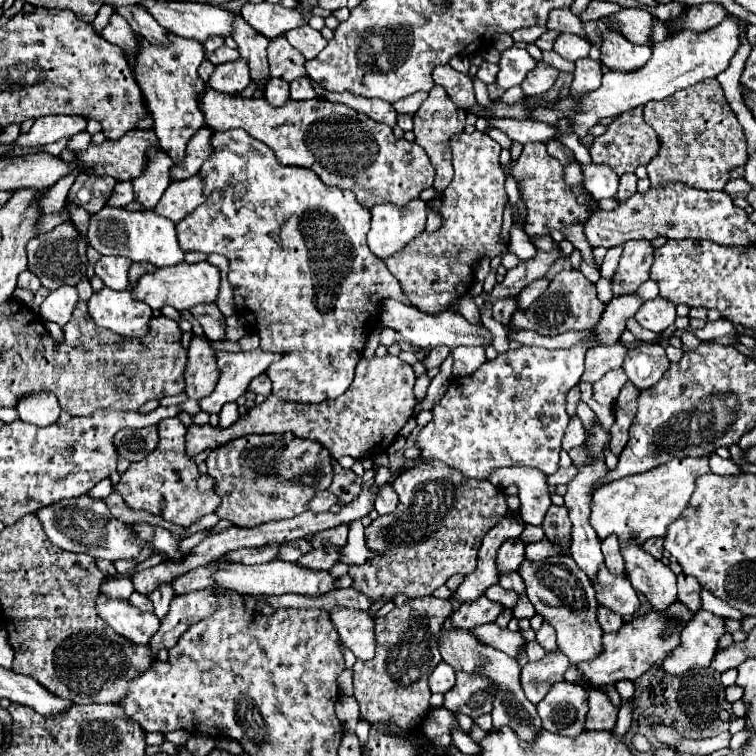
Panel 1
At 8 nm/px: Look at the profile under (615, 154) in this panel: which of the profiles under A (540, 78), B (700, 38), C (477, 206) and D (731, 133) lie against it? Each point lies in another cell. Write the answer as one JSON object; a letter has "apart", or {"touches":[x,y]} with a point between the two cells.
{"A":"apart","B":{"touches":[629,110]},"C":"apart","D":{"touches":[655,133]}}

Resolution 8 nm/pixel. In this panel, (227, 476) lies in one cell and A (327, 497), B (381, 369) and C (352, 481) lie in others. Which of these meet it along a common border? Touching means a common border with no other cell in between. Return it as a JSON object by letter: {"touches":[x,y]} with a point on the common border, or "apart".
{"A":{"touches":[313,496]},"B":{"touches":[278,433]},"C":{"touches":[333,473]}}

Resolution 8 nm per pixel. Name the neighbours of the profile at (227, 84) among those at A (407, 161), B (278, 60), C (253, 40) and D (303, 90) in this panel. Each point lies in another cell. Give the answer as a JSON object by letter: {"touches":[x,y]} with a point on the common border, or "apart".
{"A":{"touches":[222,91]},"B":"apart","C":{"touches":[248,66]},"D":"apart"}

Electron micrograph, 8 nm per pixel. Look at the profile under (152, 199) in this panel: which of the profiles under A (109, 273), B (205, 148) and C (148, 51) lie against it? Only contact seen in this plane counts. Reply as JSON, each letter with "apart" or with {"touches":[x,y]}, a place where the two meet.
{"A":"apart","B":{"touches":[169,173]},"C":{"touches":[166,154]}}

